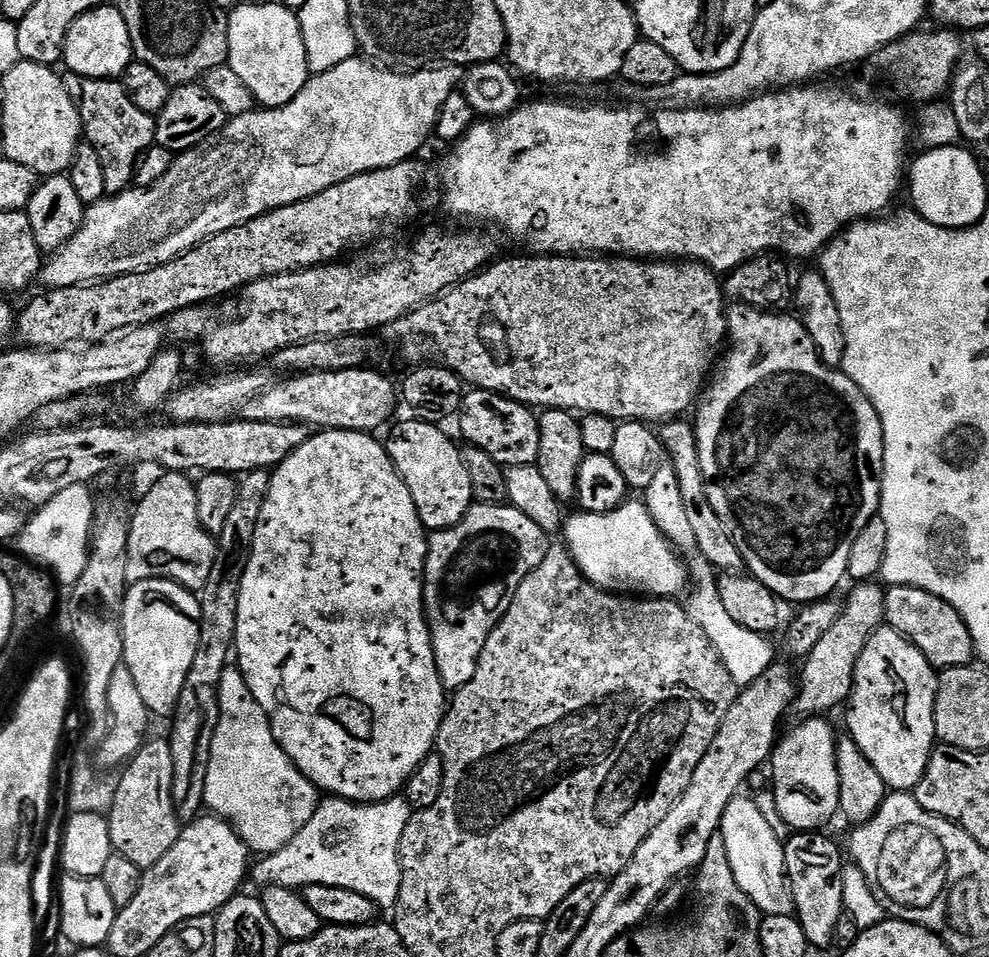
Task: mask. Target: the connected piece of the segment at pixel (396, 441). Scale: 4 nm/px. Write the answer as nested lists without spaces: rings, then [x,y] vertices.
[[[424,418],[404,420],[386,439],[388,457],[396,472],[406,482],[410,498],[418,510],[420,520],[429,533],[452,528],[472,507],[472,487],[466,460],[460,457],[456,444],[440,428]]]

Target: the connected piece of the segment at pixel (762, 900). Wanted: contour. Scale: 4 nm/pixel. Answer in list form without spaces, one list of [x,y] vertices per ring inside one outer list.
[[[737,796],[723,812],[720,831],[735,882],[757,909],[767,916],[787,916],[793,913],[791,891],[785,870],[784,844],[751,797]]]

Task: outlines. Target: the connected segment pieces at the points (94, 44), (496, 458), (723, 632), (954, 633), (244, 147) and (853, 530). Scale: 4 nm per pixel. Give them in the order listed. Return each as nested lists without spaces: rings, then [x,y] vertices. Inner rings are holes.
[[[105,6],[103,8],[91,8],[86,14],[82,14],[70,26],[64,43],[62,57],[63,67],[68,67],[69,73],[85,76],[91,80],[114,80],[123,77],[124,71],[134,62],[132,55],[132,43],[130,42],[130,30],[126,30],[126,18],[122,18],[119,7]]]
[[[472,390],[461,399],[458,421],[460,432],[479,451],[505,469],[535,465],[540,441],[540,421],[527,404],[519,404],[496,392]]]
[[[703,558],[697,559],[697,561],[696,565],[691,565],[690,572],[695,583],[697,580],[700,585],[696,588],[696,597],[690,602],[687,601],[688,612],[694,618],[694,622],[698,622],[698,626],[702,626],[706,638],[710,638],[714,650],[720,655],[720,661],[726,666],[732,681],[737,686],[752,684],[758,678],[762,678],[762,674],[766,674],[766,670],[772,667],[774,663],[772,648],[764,641],[767,639],[761,633],[751,632],[738,626],[738,622],[734,622],[734,618],[730,618],[730,614],[726,614],[712,565]]]
[[[910,586],[889,587],[884,593],[884,619],[887,627],[905,636],[937,670],[962,668],[973,663],[972,639],[966,622],[962,622],[954,606],[926,590]]]
[[[353,58],[325,72],[315,73],[306,82],[306,86],[302,86],[302,90],[286,106],[281,108],[261,107],[259,110],[231,117],[224,129],[217,136],[212,137],[207,144],[202,144],[199,148],[192,148],[189,152],[179,153],[173,159],[170,170],[166,170],[166,174],[154,186],[149,188],[133,186],[126,192],[118,193],[117,196],[108,196],[96,204],[87,205],[84,221],[78,230],[78,234],[74,234],[74,238],[70,238],[70,242],[66,242],[66,246],[62,246],[47,257],[42,268],[42,284],[43,280],[45,284],[43,287],[48,290],[53,288],[79,288],[85,284],[112,280],[116,276],[125,276],[131,272],[145,272],[147,268],[157,268],[159,264],[175,260],[183,252],[188,252],[204,240],[222,234],[226,230],[234,230],[254,218],[273,212],[276,208],[297,204],[306,198],[314,198],[318,194],[330,190],[330,186],[338,186],[338,182],[346,182],[358,174],[382,170],[395,164],[401,164],[404,160],[411,160],[417,155],[415,152],[427,142],[428,136],[430,140],[430,137],[435,133],[438,110],[442,110],[442,102],[446,102],[446,98],[450,98],[450,94],[457,91],[461,80],[461,69],[456,66],[425,68],[423,72],[389,72],[387,68],[381,68],[364,58]]]
[[[732,304],[726,312],[728,318],[728,335],[727,339],[730,343],[726,348],[726,355],[723,357],[722,363],[719,365],[718,371],[715,373],[714,379],[707,385],[706,391],[703,393],[702,399],[699,401],[698,407],[695,409],[696,420],[694,419],[694,427],[696,430],[696,449],[698,450],[698,458],[702,474],[704,475],[704,489],[706,490],[706,498],[710,502],[710,506],[714,506],[714,514],[718,514],[718,518],[722,522],[722,526],[728,532],[728,537],[734,542],[734,546],[738,546],[738,550],[744,559],[744,568],[749,572],[751,579],[762,582],[769,590],[775,594],[781,601],[789,600],[795,606],[803,606],[805,604],[815,604],[817,600],[822,600],[833,595],[832,592],[840,583],[845,583],[848,574],[848,563],[850,562],[850,546],[854,546],[854,538],[858,538],[858,534],[862,531],[862,526],[866,526],[866,522],[870,522],[879,513],[880,510],[880,478],[884,475],[884,431],[882,430],[882,422],[878,418],[878,414],[874,410],[874,406],[870,402],[868,395],[851,380],[849,376],[842,370],[829,368],[827,364],[823,364],[820,355],[816,352],[816,347],[812,345],[810,334],[806,334],[806,330],[802,326],[802,322],[797,320],[792,314],[769,314],[760,312],[756,308],[748,308],[745,304]]]

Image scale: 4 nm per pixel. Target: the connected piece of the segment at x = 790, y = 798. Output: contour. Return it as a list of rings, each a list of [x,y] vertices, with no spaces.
[[[804,718],[797,728],[777,739],[770,757],[772,785],[770,791],[776,798],[778,814],[796,832],[814,832],[823,829],[824,823],[840,810],[840,783],[836,762],[835,732],[824,718]]]

